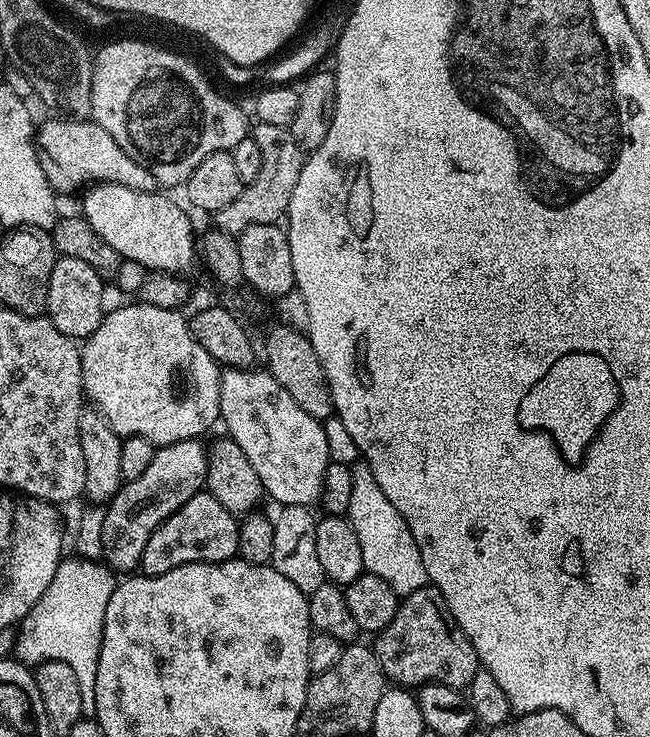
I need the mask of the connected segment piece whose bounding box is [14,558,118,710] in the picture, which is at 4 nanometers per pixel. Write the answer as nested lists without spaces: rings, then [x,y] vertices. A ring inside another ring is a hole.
[[[92,558],[79,559],[61,559],[54,578],[50,578],[50,586],[46,586],[46,594],[34,602],[18,625],[14,636],[14,656],[28,666],[47,660],[66,662],[66,666],[71,666],[78,677],[82,706],[85,710],[92,710],[102,622],[106,618],[106,602],[110,602],[110,594],[114,594],[118,580],[103,563]]]

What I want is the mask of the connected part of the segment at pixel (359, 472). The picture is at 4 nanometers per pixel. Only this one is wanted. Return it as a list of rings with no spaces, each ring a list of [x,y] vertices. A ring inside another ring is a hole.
[[[356,462],[351,469],[353,481],[346,518],[354,526],[354,534],[358,534],[364,571],[374,574],[374,578],[382,578],[400,598],[425,587],[429,583],[426,566],[422,566],[422,554],[414,542],[414,534],[410,534],[410,526],[406,526],[402,514],[394,510],[390,498],[382,494],[382,486],[378,486],[368,464]]]

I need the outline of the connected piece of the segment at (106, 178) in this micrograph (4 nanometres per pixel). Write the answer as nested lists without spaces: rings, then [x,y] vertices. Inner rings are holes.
[[[52,118],[44,125],[39,125],[34,139],[40,154],[40,165],[50,182],[53,192],[63,194],[75,188],[83,189],[97,182],[101,184],[117,184],[139,192],[157,191],[158,185],[154,174],[146,170],[102,126],[88,118]]]

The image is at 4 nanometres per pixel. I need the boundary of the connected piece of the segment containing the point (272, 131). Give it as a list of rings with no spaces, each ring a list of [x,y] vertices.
[[[257,123],[251,129],[250,135],[254,142],[258,142],[258,150],[262,153],[262,167],[258,169],[254,182],[245,184],[238,198],[214,216],[215,227],[233,234],[246,230],[246,226],[274,224],[285,219],[290,197],[294,195],[294,186],[298,186],[300,167],[306,159],[288,128]]]

